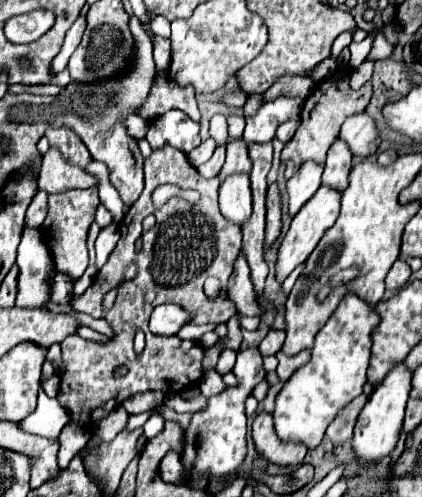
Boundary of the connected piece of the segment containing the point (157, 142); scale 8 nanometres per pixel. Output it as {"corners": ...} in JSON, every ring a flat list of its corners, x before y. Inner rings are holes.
{"corners":[[171,110,161,118,153,120,145,138,151,144,151,148,163,148,165,144,171,144,173,148,185,154,202,142,199,136,199,124,195,124,189,116,185,116,179,110]]}

